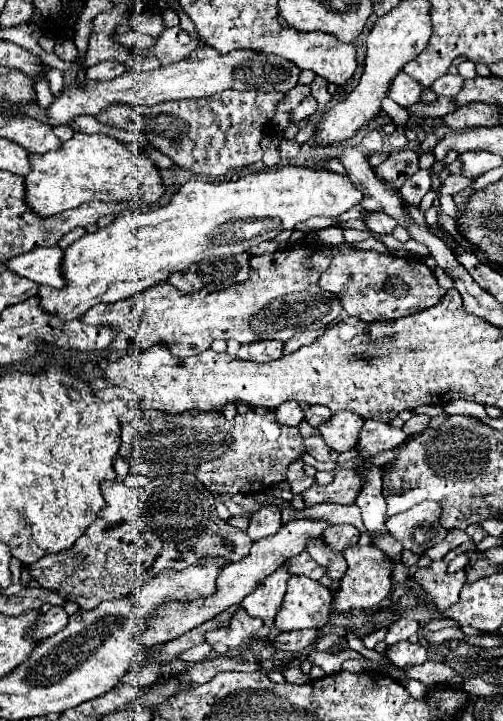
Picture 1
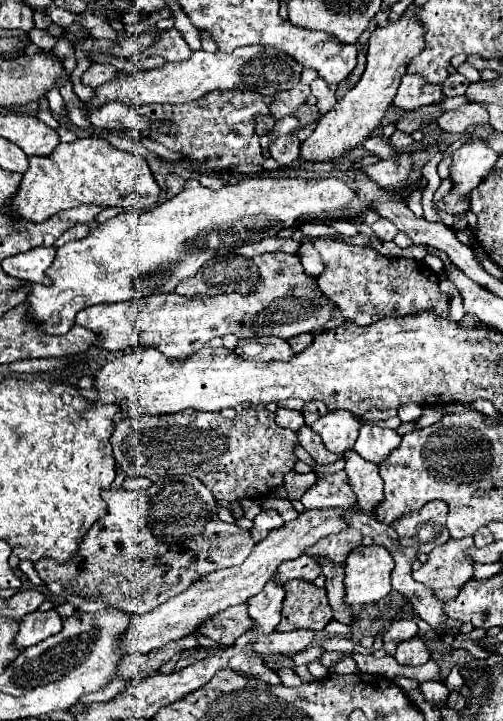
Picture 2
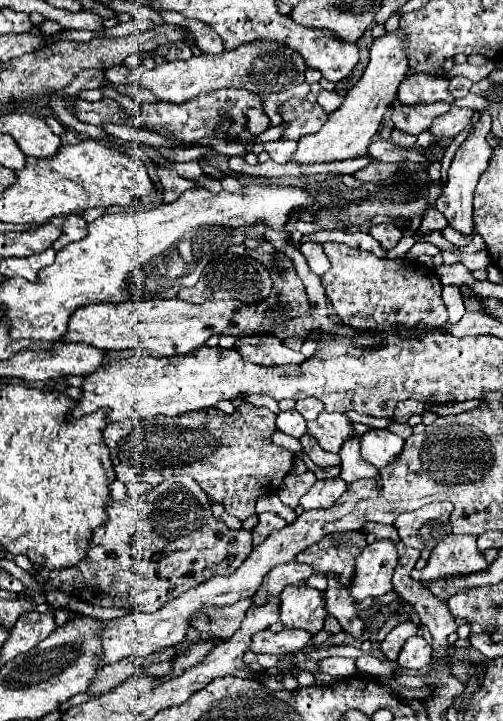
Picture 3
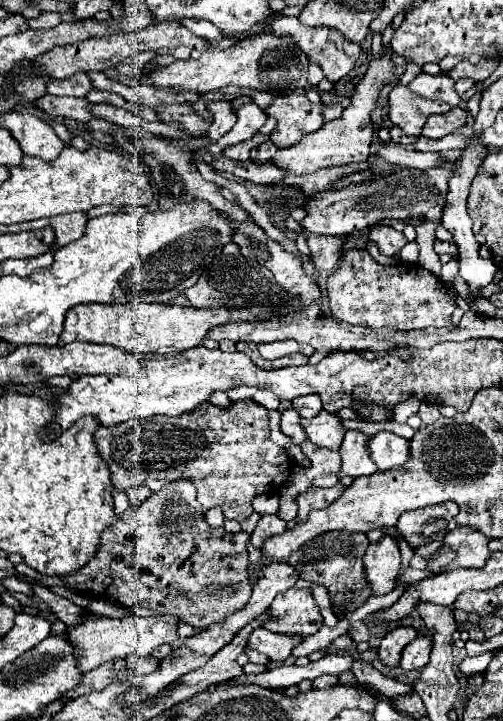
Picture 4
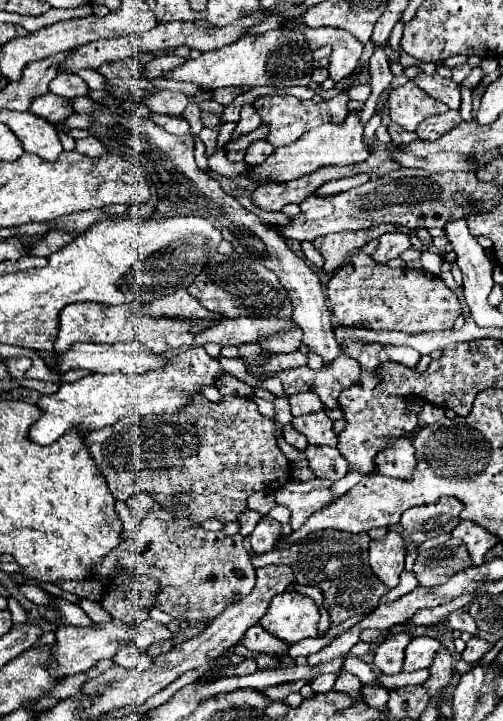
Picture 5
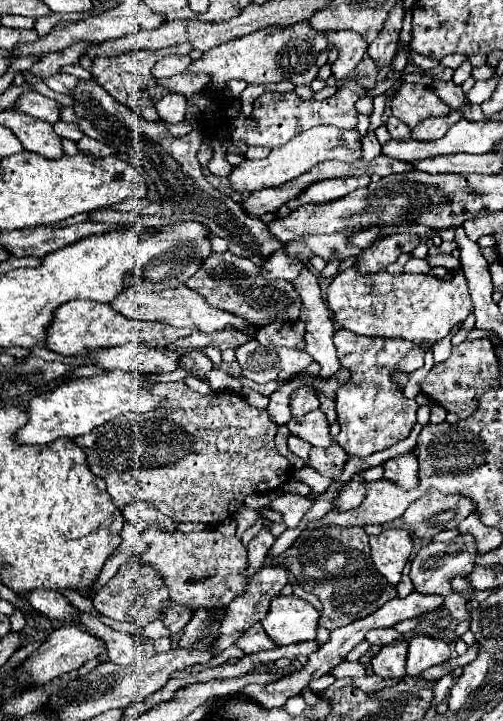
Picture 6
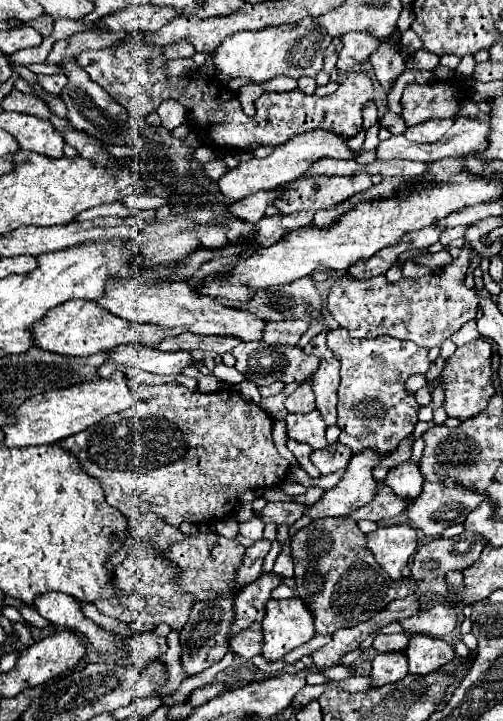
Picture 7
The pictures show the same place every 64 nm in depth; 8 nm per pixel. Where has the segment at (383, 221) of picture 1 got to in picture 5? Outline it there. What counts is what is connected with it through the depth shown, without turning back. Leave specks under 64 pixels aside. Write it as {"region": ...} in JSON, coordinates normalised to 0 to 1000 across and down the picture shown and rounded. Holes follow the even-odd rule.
{"region":[[[783,322],[783,325],[759,325],[751,330],[751,344],[744,347],[740,358],[751,363],[751,366],[767,366],[771,361],[783,361],[791,358],[803,347],[811,347],[819,341],[811,325],[799,325],[799,322]]]}

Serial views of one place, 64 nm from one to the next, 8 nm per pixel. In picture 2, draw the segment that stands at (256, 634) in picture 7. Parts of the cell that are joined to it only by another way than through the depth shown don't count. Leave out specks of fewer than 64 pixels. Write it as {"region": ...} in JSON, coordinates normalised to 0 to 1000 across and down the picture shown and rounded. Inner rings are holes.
{"region":[[[592,872],[579,877],[541,877],[529,882],[517,882],[501,899],[509,907],[588,907],[608,902],[624,888],[624,875],[612,872]]]}

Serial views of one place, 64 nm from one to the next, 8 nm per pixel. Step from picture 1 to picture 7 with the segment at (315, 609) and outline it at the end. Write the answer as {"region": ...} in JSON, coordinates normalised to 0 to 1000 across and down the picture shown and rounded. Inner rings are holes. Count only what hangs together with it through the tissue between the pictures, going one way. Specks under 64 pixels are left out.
{"region":[[[533,832],[529,854],[521,860],[525,896],[521,910],[529,918],[561,915],[573,904],[624,885],[620,852],[596,832]]]}

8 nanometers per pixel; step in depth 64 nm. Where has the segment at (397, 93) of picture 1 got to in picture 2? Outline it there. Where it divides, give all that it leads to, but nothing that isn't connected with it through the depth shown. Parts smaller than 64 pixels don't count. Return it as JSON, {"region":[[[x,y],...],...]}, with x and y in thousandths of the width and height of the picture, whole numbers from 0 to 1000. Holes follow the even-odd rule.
{"region":[[[807,103],[795,122],[791,133],[783,139],[783,147],[799,153],[827,153],[847,144],[867,144],[879,141],[887,133],[879,128],[875,117],[855,117],[831,103]]]}

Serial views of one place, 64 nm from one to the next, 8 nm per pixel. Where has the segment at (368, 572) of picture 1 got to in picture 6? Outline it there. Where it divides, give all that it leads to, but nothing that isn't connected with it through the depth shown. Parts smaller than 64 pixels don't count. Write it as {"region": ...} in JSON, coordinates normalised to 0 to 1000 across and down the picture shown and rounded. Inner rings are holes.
{"region":[[[771,732],[751,743],[736,743],[740,779],[751,793],[767,799],[775,810],[791,810],[799,802],[799,788],[807,785],[823,760],[815,735],[807,732]]]}

